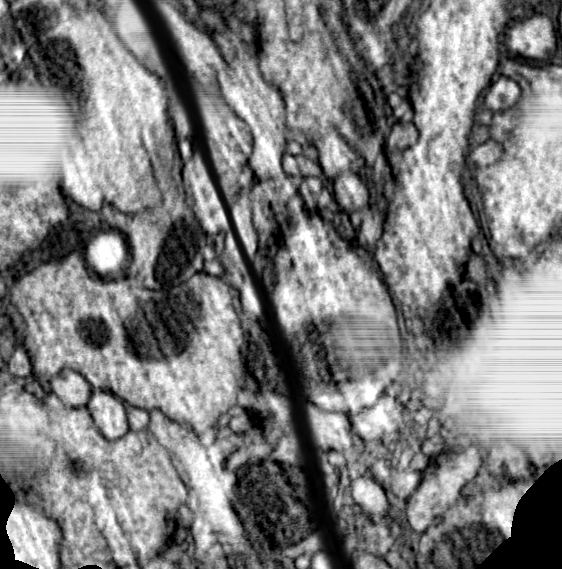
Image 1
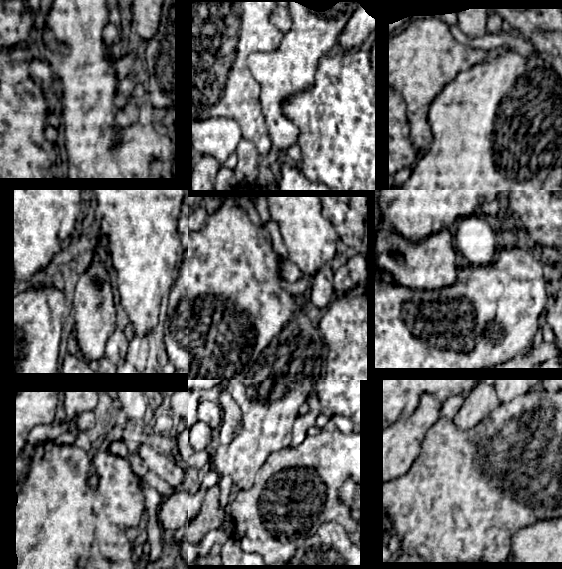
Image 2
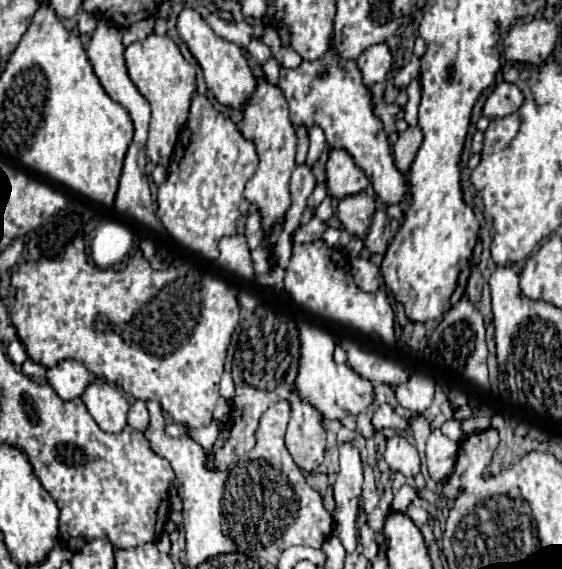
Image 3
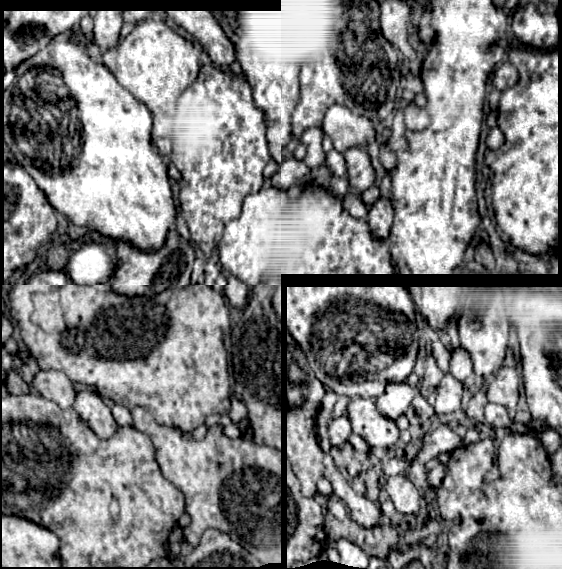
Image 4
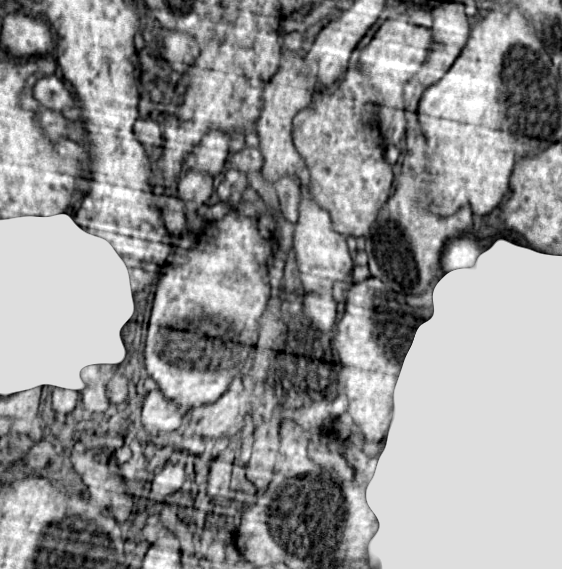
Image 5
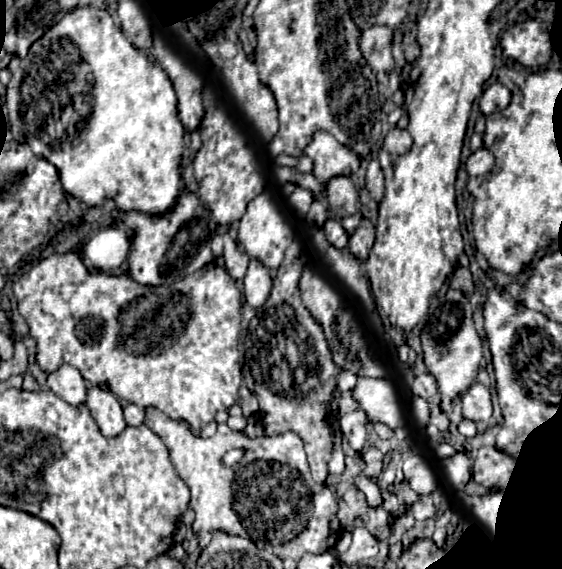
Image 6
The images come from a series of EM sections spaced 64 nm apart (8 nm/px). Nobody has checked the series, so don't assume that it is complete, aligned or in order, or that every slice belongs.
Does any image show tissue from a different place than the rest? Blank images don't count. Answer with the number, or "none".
none

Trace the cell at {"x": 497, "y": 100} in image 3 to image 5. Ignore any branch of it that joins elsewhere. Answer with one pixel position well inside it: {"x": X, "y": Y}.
{"x": 48, "y": 92}

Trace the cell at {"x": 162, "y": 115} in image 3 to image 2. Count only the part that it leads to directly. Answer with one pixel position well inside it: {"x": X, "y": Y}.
{"x": 422, "y": 60}

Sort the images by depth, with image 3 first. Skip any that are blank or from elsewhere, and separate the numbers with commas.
3, 5, 1, 6, 4, 2

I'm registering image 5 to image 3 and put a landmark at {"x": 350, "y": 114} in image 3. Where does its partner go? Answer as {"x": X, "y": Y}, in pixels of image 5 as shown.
{"x": 205, "y": 102}

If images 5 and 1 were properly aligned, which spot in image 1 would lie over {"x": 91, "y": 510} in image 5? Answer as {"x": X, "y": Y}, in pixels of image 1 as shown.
{"x": 454, "y": 517}

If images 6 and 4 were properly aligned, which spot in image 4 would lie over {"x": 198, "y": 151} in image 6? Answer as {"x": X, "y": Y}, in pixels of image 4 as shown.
{"x": 176, "y": 177}

